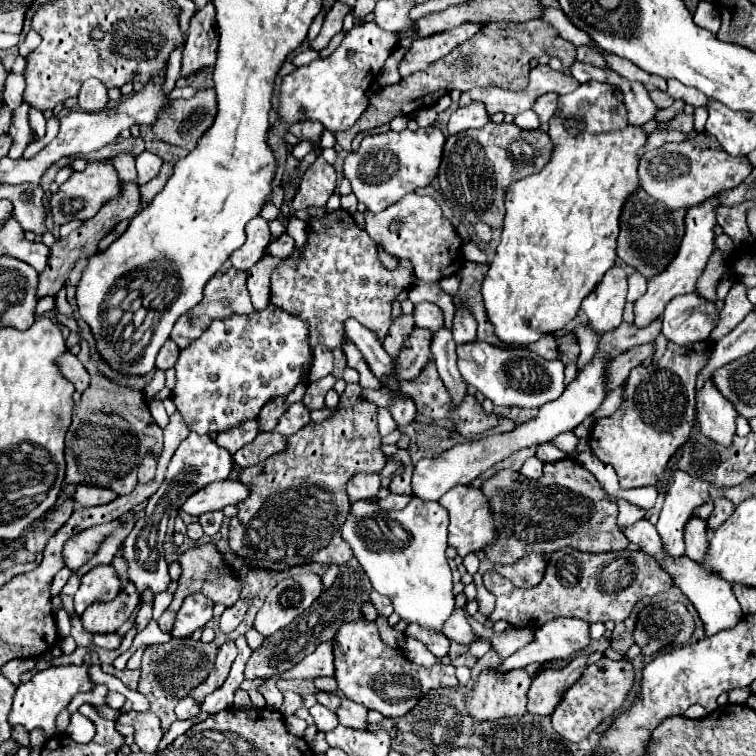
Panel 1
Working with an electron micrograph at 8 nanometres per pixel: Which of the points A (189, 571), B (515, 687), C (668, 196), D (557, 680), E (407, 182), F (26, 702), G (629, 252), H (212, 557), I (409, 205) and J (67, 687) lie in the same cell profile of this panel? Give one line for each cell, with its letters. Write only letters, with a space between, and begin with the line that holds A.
A H
B
C
D
E
F J
G
I

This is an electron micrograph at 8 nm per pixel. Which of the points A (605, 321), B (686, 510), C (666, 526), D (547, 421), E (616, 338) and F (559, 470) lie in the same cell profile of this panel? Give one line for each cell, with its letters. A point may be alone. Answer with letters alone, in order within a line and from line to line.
A
B C
D
E
F

